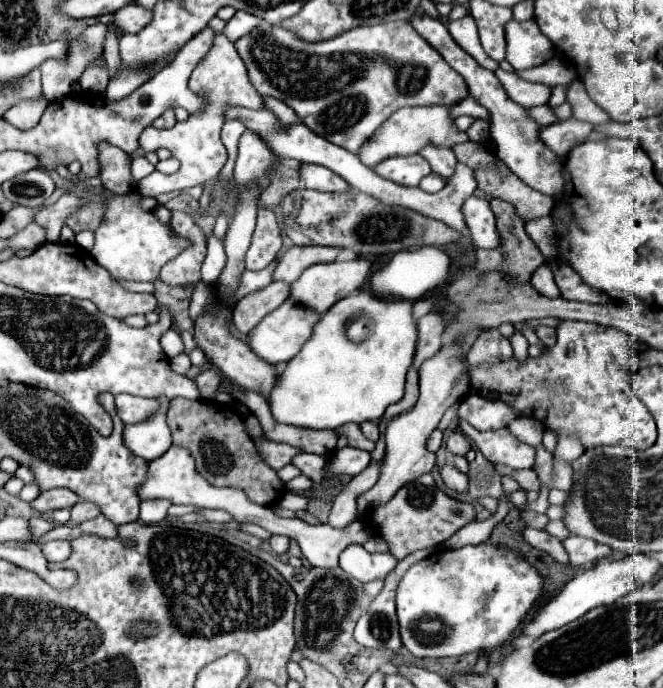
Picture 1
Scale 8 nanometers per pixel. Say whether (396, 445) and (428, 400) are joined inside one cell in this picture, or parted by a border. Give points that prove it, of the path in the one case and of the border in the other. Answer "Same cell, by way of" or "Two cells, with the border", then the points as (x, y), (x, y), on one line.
Same cell, by way of (419, 424)

